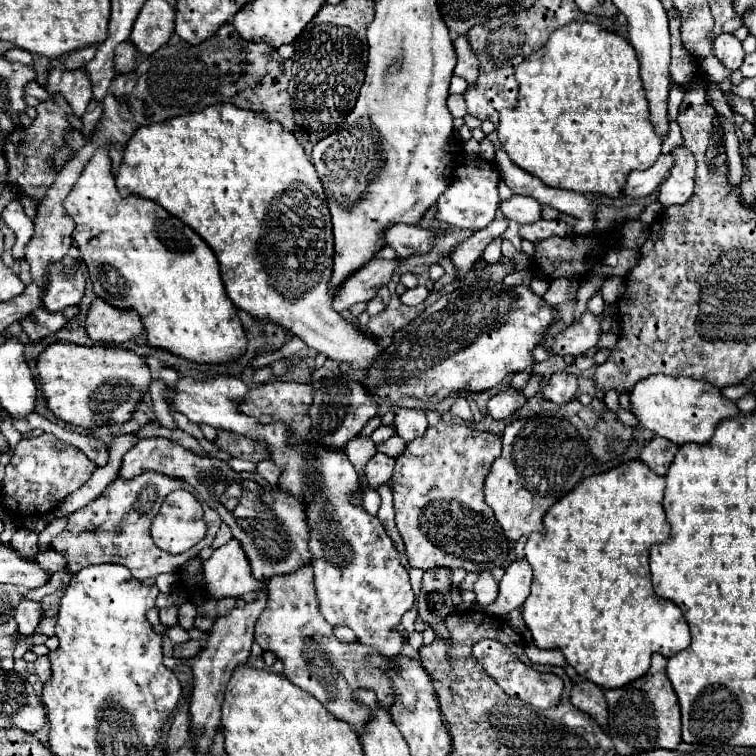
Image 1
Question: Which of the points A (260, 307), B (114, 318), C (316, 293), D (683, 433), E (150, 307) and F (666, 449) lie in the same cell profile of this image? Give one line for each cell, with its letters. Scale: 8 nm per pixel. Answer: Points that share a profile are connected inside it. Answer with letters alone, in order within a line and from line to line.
A C
B
D
E
F

